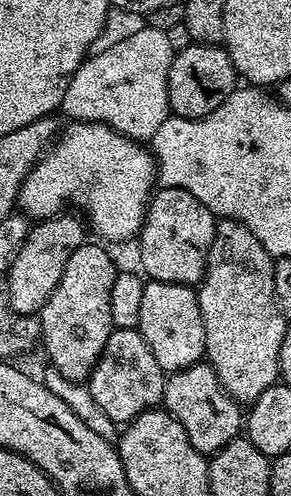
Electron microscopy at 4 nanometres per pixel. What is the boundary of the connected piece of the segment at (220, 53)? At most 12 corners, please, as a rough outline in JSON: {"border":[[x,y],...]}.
{"border":[[228,49],[175,53],[168,107],[209,116],[238,87]]}

